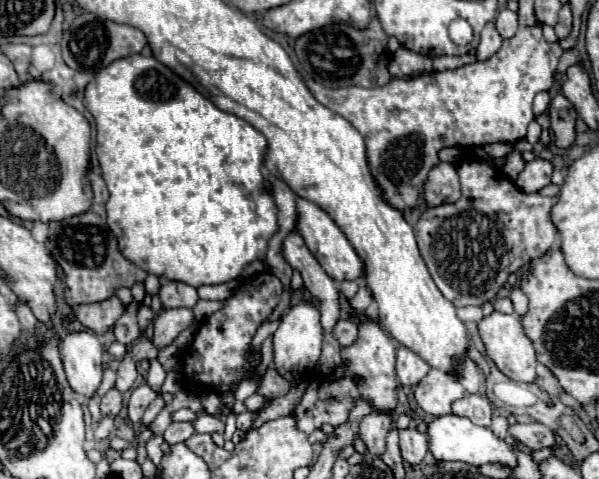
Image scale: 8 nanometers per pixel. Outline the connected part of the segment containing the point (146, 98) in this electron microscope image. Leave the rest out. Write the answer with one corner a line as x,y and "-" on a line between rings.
132,54
128,58
120,58
120,60
114,60
108,68
102,68
100,72
96,72
94,80
88,82
86,90
84,90
84,106
88,108
88,112
94,116
96,120
96,154
98,154
98,160
100,160
100,170
102,170
102,178
108,186
108,192
110,192
110,198
108,198
108,204
106,204
106,210
108,210
108,226
112,228
112,232
116,234
118,238
118,246
120,246
120,252
126,260
132,260
132,264
136,264
138,268
144,268
146,272
150,274
156,274
158,278
168,278
168,280
176,280
176,282
184,282
184,284
190,284
194,288
198,286
204,286
204,284
224,284
224,282
230,282
234,278
240,276
240,272
256,258
262,258
262,254
266,252
266,246
268,246
268,240
270,236
278,230
278,208
274,204
274,198
266,192
262,192
264,188
264,176
262,176
262,158
264,158
264,152
266,152
266,138
262,132
258,132
256,128
252,128
252,124
248,124
246,120
240,120
238,116
234,114
228,114
228,112
222,112
220,108
216,108
208,98
204,98
200,92
196,92
190,84
186,84
180,76
176,76
170,68
166,68
162,62
158,62
154,56
142,56
142,54

